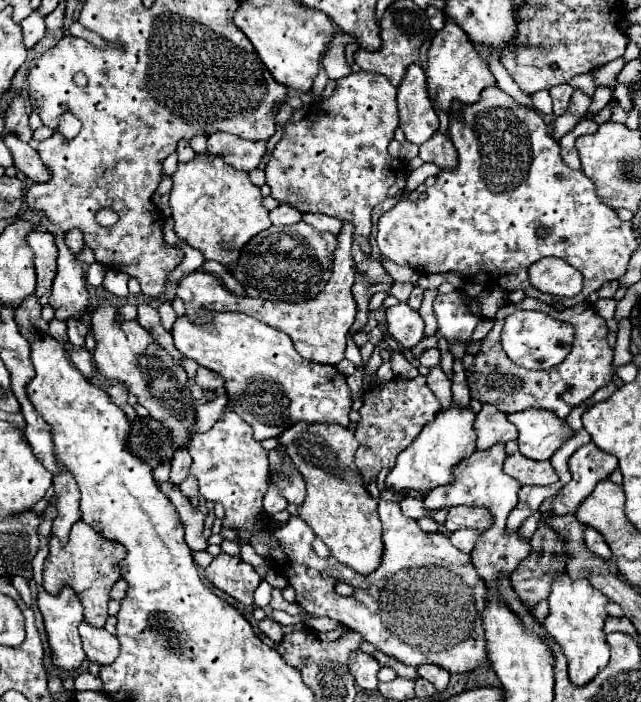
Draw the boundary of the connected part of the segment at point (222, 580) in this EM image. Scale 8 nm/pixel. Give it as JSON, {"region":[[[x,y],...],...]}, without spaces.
{"region":[[[220,554],[212,560],[212,564],[206,568],[206,578],[210,584],[246,606],[254,604],[252,594],[262,582],[260,574],[248,562],[228,554]]]}

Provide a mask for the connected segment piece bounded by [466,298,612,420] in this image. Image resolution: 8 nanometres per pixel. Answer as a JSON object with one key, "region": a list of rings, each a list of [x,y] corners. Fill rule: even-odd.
{"region":[[[524,298],[524,302],[520,304],[508,304],[498,310],[494,328],[484,338],[480,350],[474,356],[472,366],[466,370],[466,382],[470,386],[470,396],[482,404],[486,402],[486,404],[496,406],[504,414],[520,412],[526,408],[544,408],[564,420],[572,412],[572,408],[588,400],[598,388],[606,386],[612,380],[612,348],[608,346],[607,336],[608,328],[604,318],[600,318],[598,312],[594,312],[592,304],[588,302],[576,304],[562,312],[534,298]],[[516,310],[538,310],[538,312],[556,316],[556,320],[562,320],[574,326],[574,344],[562,364],[550,370],[526,370],[514,364],[506,356],[506,352],[500,346],[500,332],[502,332],[506,316],[510,316]]]}

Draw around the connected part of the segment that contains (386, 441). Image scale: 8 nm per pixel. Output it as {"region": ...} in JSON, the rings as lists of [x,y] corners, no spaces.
{"region":[[[416,376],[412,380],[392,378],[386,384],[374,384],[364,392],[364,406],[360,408],[360,422],[356,426],[356,440],[360,448],[356,450],[356,466],[362,472],[364,484],[370,482],[384,466],[394,466],[396,456],[406,450],[418,436],[418,432],[434,420],[438,412],[438,398],[432,396],[426,378]]]}

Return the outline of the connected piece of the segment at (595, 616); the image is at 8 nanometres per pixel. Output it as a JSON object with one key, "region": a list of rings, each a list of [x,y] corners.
{"region":[[[568,574],[558,576],[552,584],[552,592],[548,596],[550,604],[550,614],[542,622],[544,630],[558,642],[562,648],[566,660],[568,660],[568,676],[574,686],[584,686],[588,684],[602,668],[606,668],[610,654],[608,654],[608,644],[606,644],[606,634],[604,634],[604,620],[608,618],[606,614],[606,604],[608,598],[602,596],[602,592],[590,588],[588,580],[578,578],[570,580]]]}

